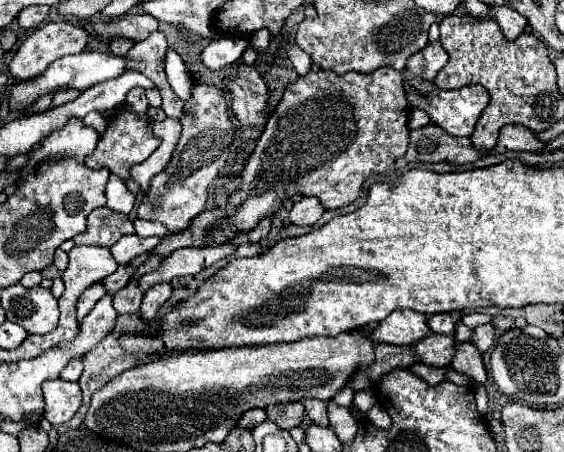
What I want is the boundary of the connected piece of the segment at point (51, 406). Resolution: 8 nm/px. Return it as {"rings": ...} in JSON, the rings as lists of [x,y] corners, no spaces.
{"rings":[[[62,378],[42,384],[44,392],[44,418],[48,422],[68,422],[80,408],[80,386],[78,382],[62,382]]]}

